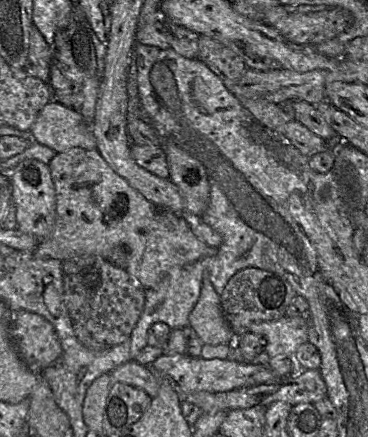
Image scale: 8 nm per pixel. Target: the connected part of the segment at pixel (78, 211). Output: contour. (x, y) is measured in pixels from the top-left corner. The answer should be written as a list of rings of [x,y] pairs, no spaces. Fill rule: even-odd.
[[[73,147],[65,152],[56,153],[48,166],[56,196],[55,224],[52,233],[40,241],[31,253],[33,258],[64,261],[73,257],[97,255],[109,260],[115,250],[123,247],[128,250],[128,261],[124,269],[145,289],[150,289],[156,287],[174,270],[217,253],[218,247],[201,242],[193,234],[185,215],[171,211],[161,212],[118,175],[98,150]]]

